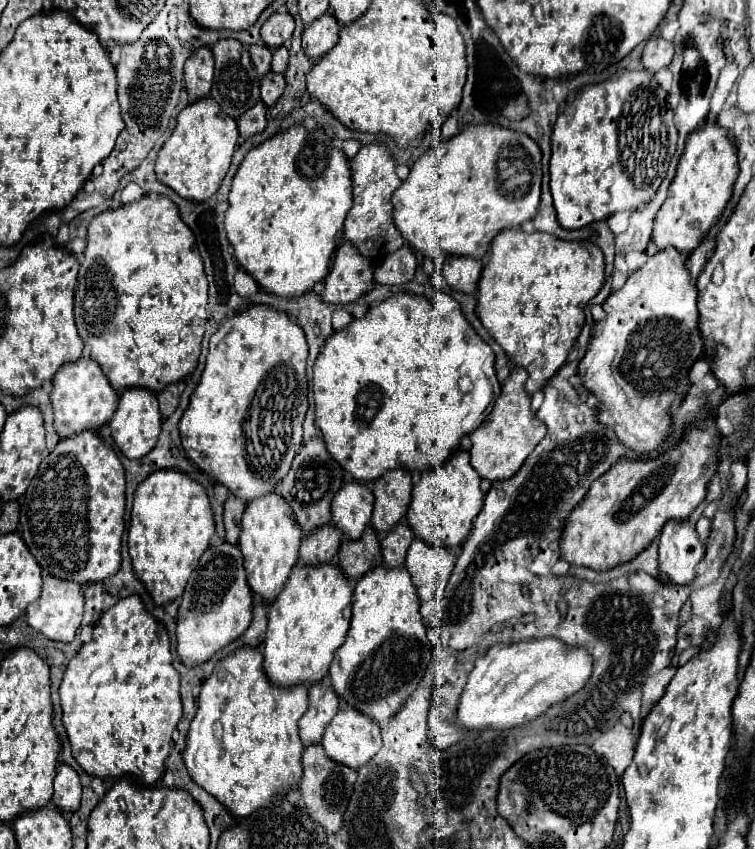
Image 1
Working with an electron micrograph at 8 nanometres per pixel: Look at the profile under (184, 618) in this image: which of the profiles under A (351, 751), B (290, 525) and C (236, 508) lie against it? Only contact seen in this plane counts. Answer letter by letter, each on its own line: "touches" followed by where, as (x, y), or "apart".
A: apart
B: touches (244, 569)
C: touches (230, 542)

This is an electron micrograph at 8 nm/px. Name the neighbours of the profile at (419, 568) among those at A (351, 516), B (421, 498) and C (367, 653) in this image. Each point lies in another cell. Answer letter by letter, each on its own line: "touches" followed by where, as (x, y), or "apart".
A: apart
B: touches (431, 543)
C: touches (412, 582)

